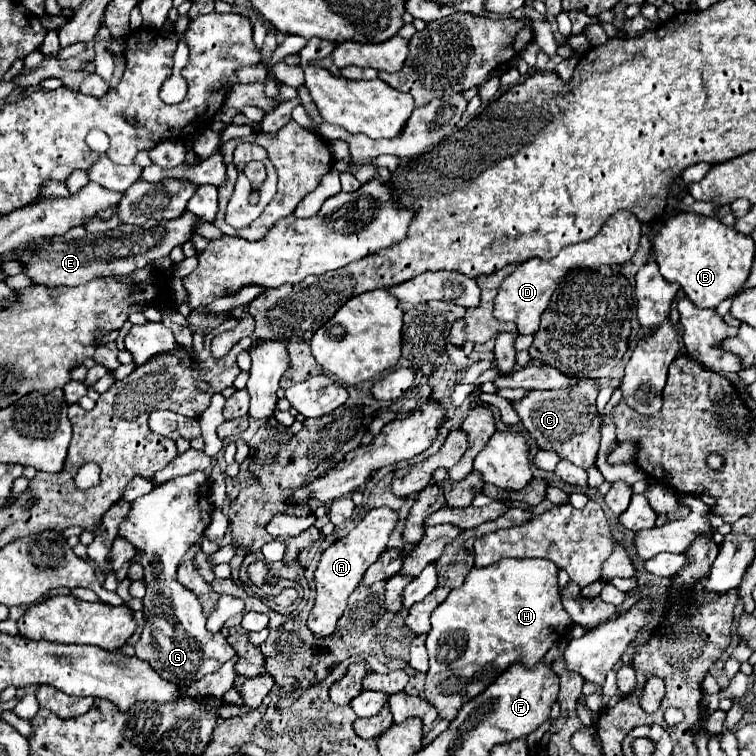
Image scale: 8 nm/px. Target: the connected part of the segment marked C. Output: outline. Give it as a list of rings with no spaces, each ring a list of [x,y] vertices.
[[[583,378],[579,386],[573,388],[563,388],[563,390],[535,390],[523,400],[513,402],[513,408],[521,416],[521,422],[529,436],[535,438],[539,448],[549,450],[553,448],[561,460],[571,462],[571,448],[575,456],[575,466],[581,466],[585,470],[593,468],[597,462],[597,450],[599,450],[599,426],[601,418],[595,408],[595,398],[597,398],[597,386],[593,380]]]

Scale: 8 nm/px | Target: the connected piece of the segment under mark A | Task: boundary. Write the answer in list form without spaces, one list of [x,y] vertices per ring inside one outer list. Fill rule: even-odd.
[[[387,506],[381,508],[373,508],[367,512],[367,516],[343,538],[335,540],[321,556],[321,562],[315,570],[315,590],[317,590],[317,598],[315,598],[315,606],[309,614],[307,626],[309,630],[317,636],[327,636],[333,634],[337,620],[343,616],[345,608],[347,608],[347,598],[351,596],[351,592],[359,586],[365,570],[383,554],[383,550],[387,548],[389,536],[395,530],[399,522],[399,514]]]

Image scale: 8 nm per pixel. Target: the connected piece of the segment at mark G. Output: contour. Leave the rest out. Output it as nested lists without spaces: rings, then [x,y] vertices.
[[[193,472],[159,484],[153,492],[137,498],[119,528],[119,536],[143,550],[141,564],[145,568],[145,582],[149,584],[143,598],[145,628],[135,650],[141,660],[151,662],[151,666],[155,666],[155,670],[169,682],[197,682],[235,656],[235,650],[227,644],[223,634],[207,632],[197,596],[183,588],[175,576],[183,554],[193,542],[201,540],[203,530],[209,526],[211,510],[213,504],[207,492],[207,476],[203,472]]]

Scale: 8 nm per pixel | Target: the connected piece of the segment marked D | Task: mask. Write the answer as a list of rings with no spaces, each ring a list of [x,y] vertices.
[[[629,210],[615,212],[603,230],[583,244],[573,244],[563,248],[555,258],[541,260],[533,258],[523,262],[511,276],[507,276],[499,288],[499,294],[495,298],[495,318],[499,320],[511,320],[517,324],[519,334],[535,334],[539,330],[539,318],[543,310],[549,304],[549,298],[557,290],[557,286],[563,282],[569,270],[573,268],[591,268],[601,264],[625,264],[635,256],[635,250],[639,246],[641,238],[641,222],[635,220],[635,214]]]

